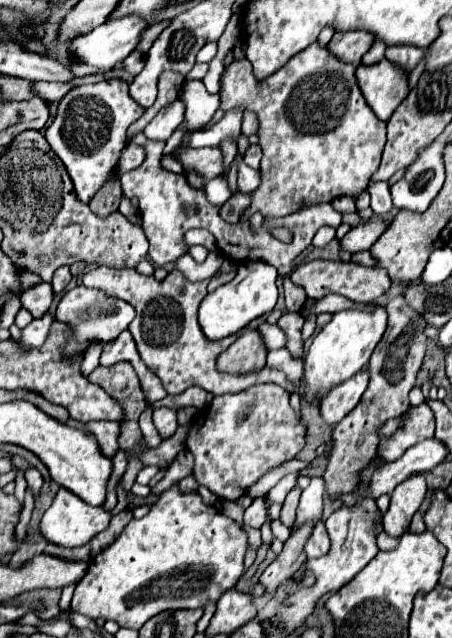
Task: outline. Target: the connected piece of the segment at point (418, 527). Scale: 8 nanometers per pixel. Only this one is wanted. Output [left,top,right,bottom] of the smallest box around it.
[409,487,434,533]

